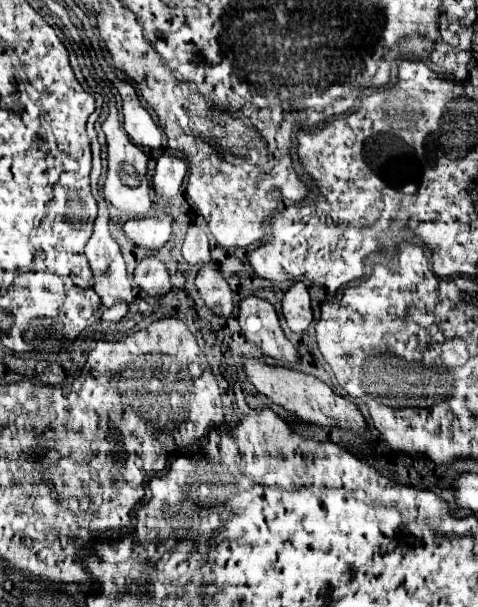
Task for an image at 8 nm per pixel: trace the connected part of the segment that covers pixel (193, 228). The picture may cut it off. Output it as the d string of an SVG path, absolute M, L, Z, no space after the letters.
M191 224L183 242L183 258L189 266L197 266L197 264L205 264L211 260L211 252L209 252L209 240L207 234L203 230L203 226L199 224Z

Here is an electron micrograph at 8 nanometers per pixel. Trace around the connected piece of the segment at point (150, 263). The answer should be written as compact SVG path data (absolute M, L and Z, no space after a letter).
M153 254L145 256L135 272L133 272L133 284L137 288L141 288L143 292L147 292L149 296L159 296L159 294L167 294L171 290L171 282L169 282L169 272L165 268L165 264L155 258Z

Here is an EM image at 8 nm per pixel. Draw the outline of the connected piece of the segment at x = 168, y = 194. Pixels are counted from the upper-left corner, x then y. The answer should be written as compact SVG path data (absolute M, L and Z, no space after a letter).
M165 154L157 160L155 174L153 174L153 186L157 196L161 198L173 198L179 194L183 178L185 178L187 166L181 158L175 158L171 154Z

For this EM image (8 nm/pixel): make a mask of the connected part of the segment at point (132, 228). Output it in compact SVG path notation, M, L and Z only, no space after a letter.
M139 218L123 224L123 232L141 250L161 250L171 238L171 218Z

